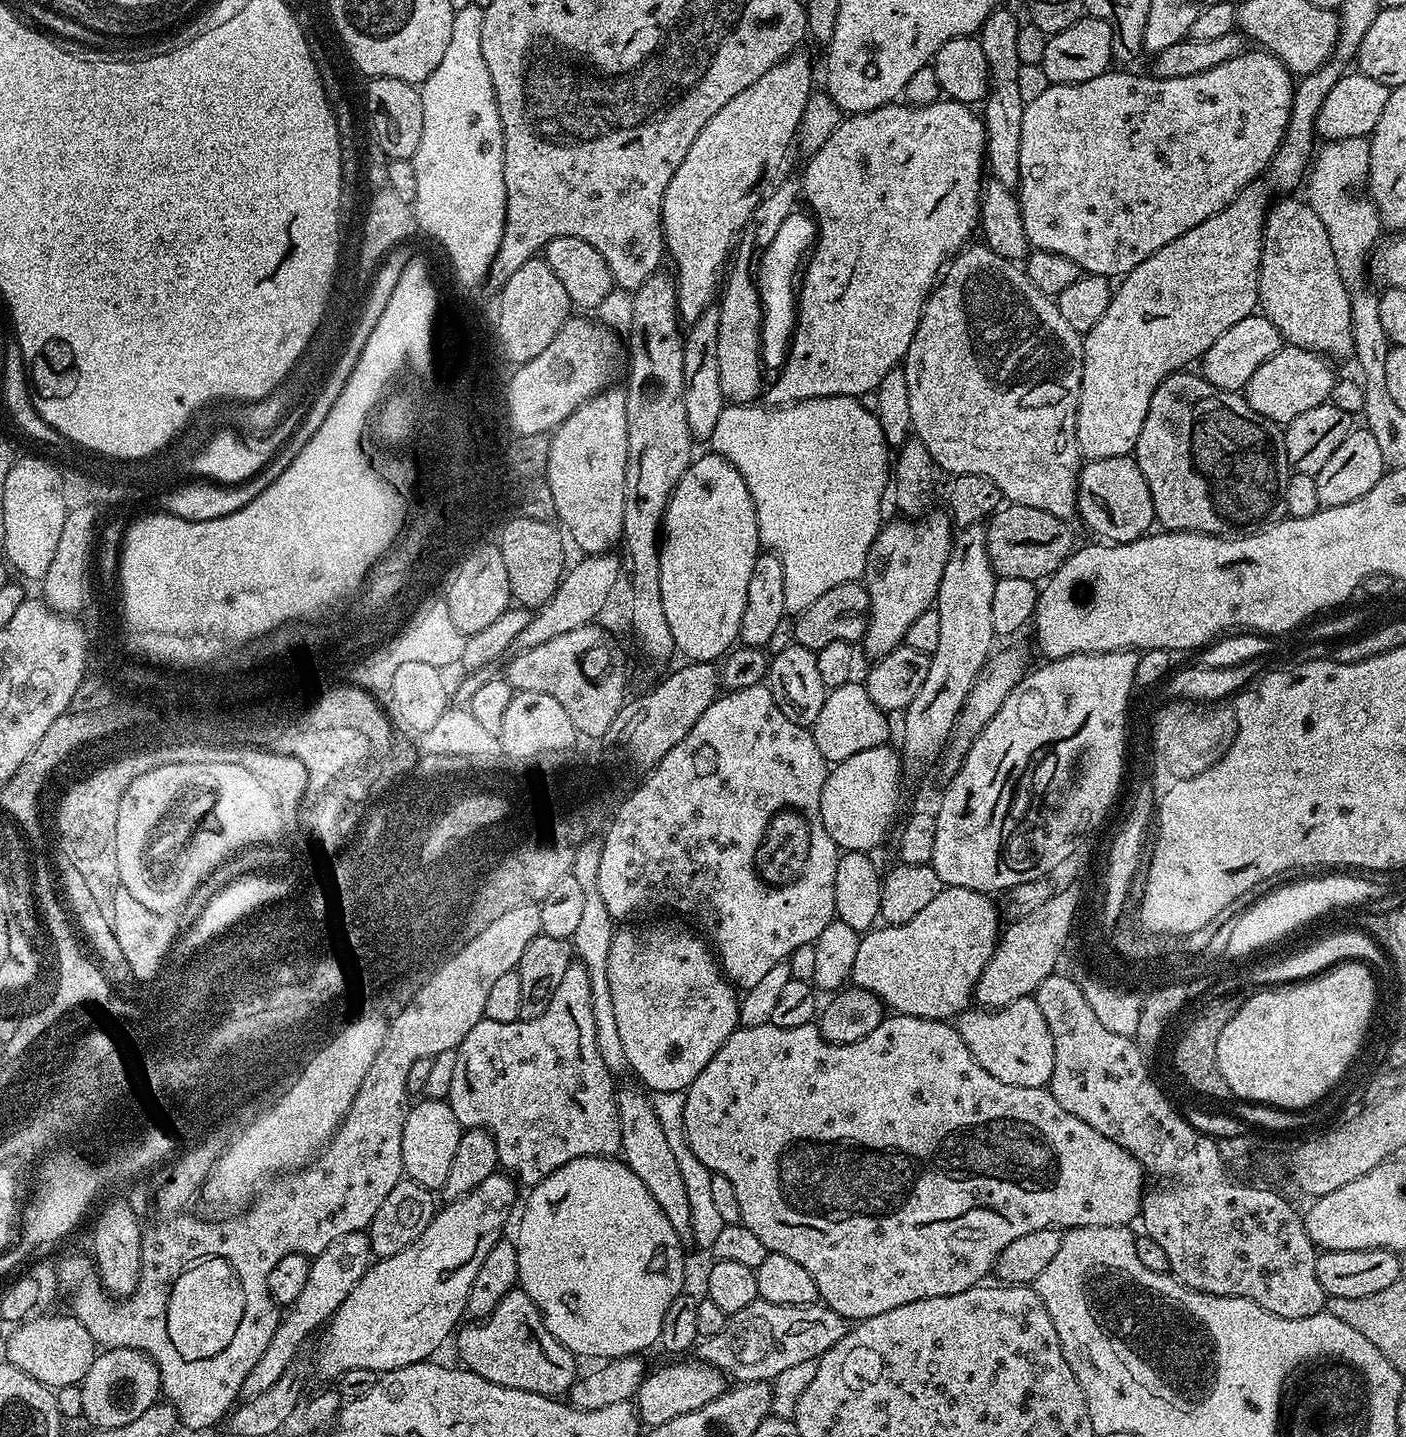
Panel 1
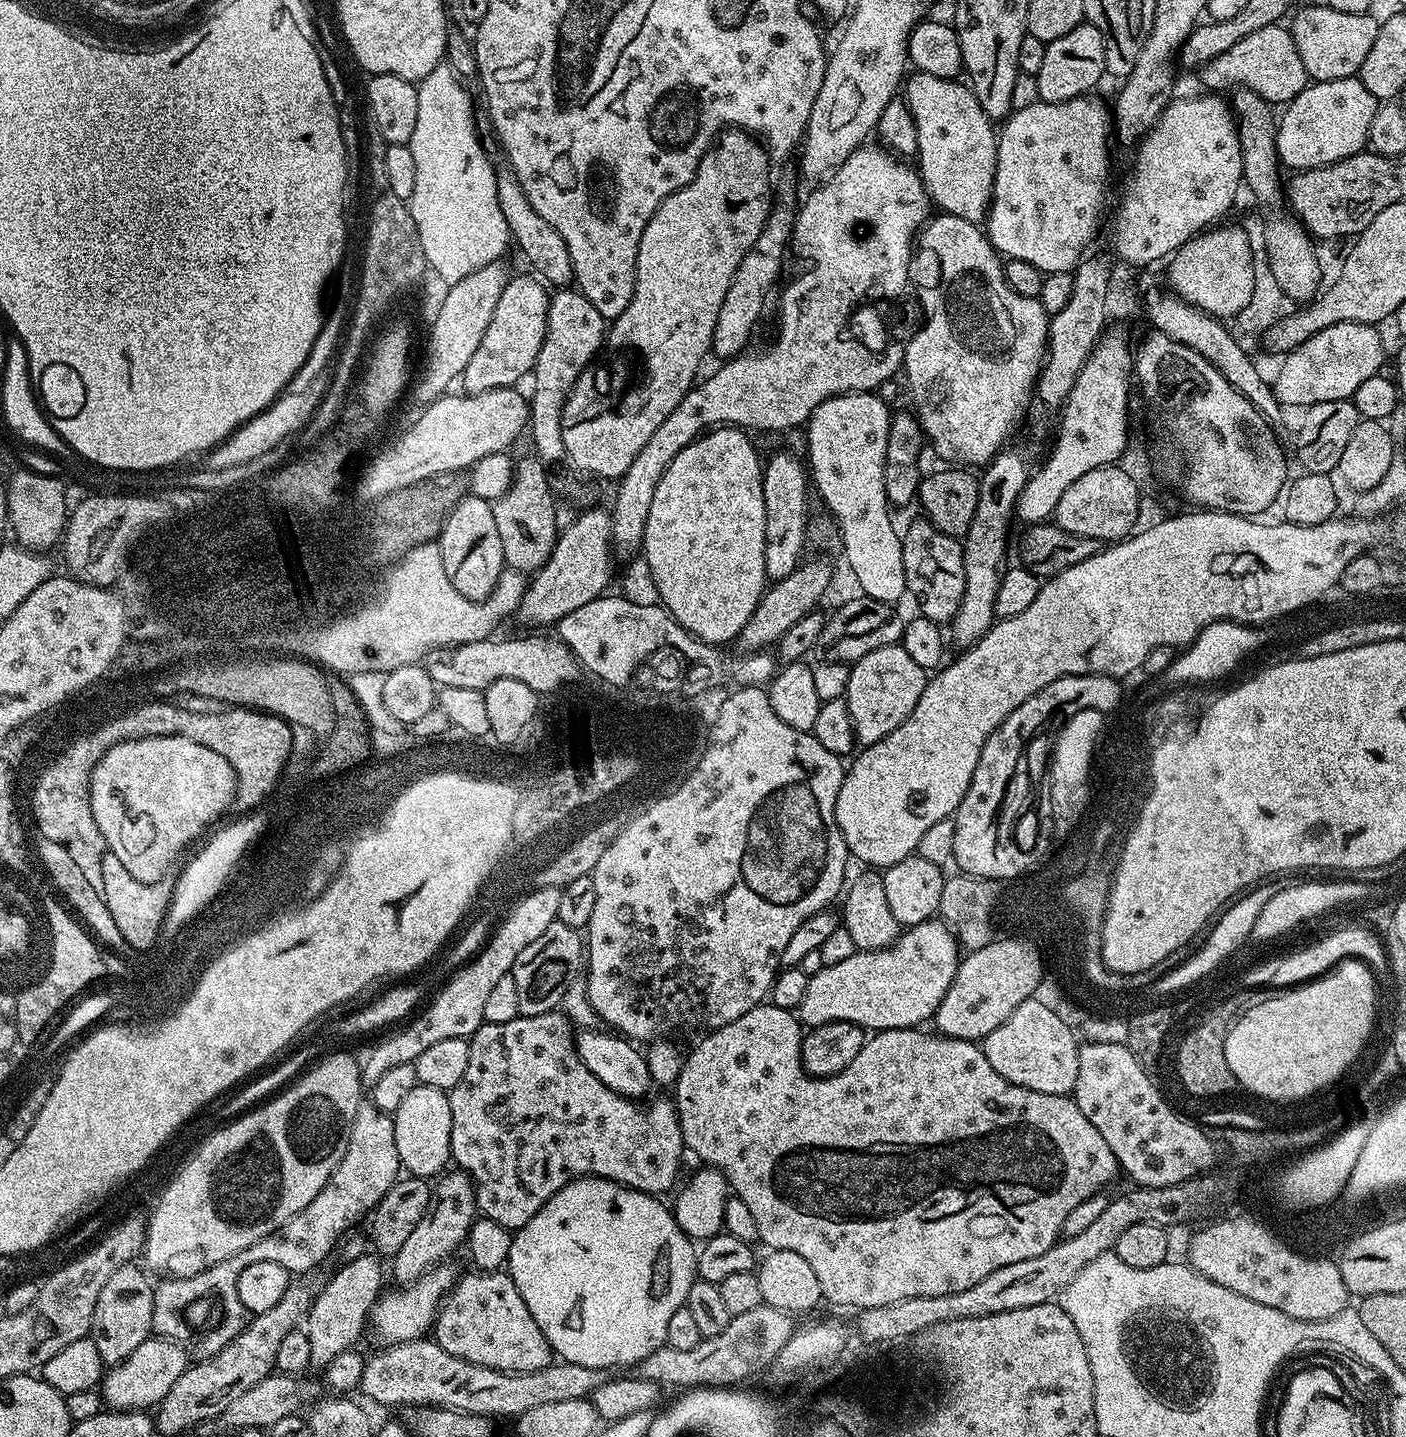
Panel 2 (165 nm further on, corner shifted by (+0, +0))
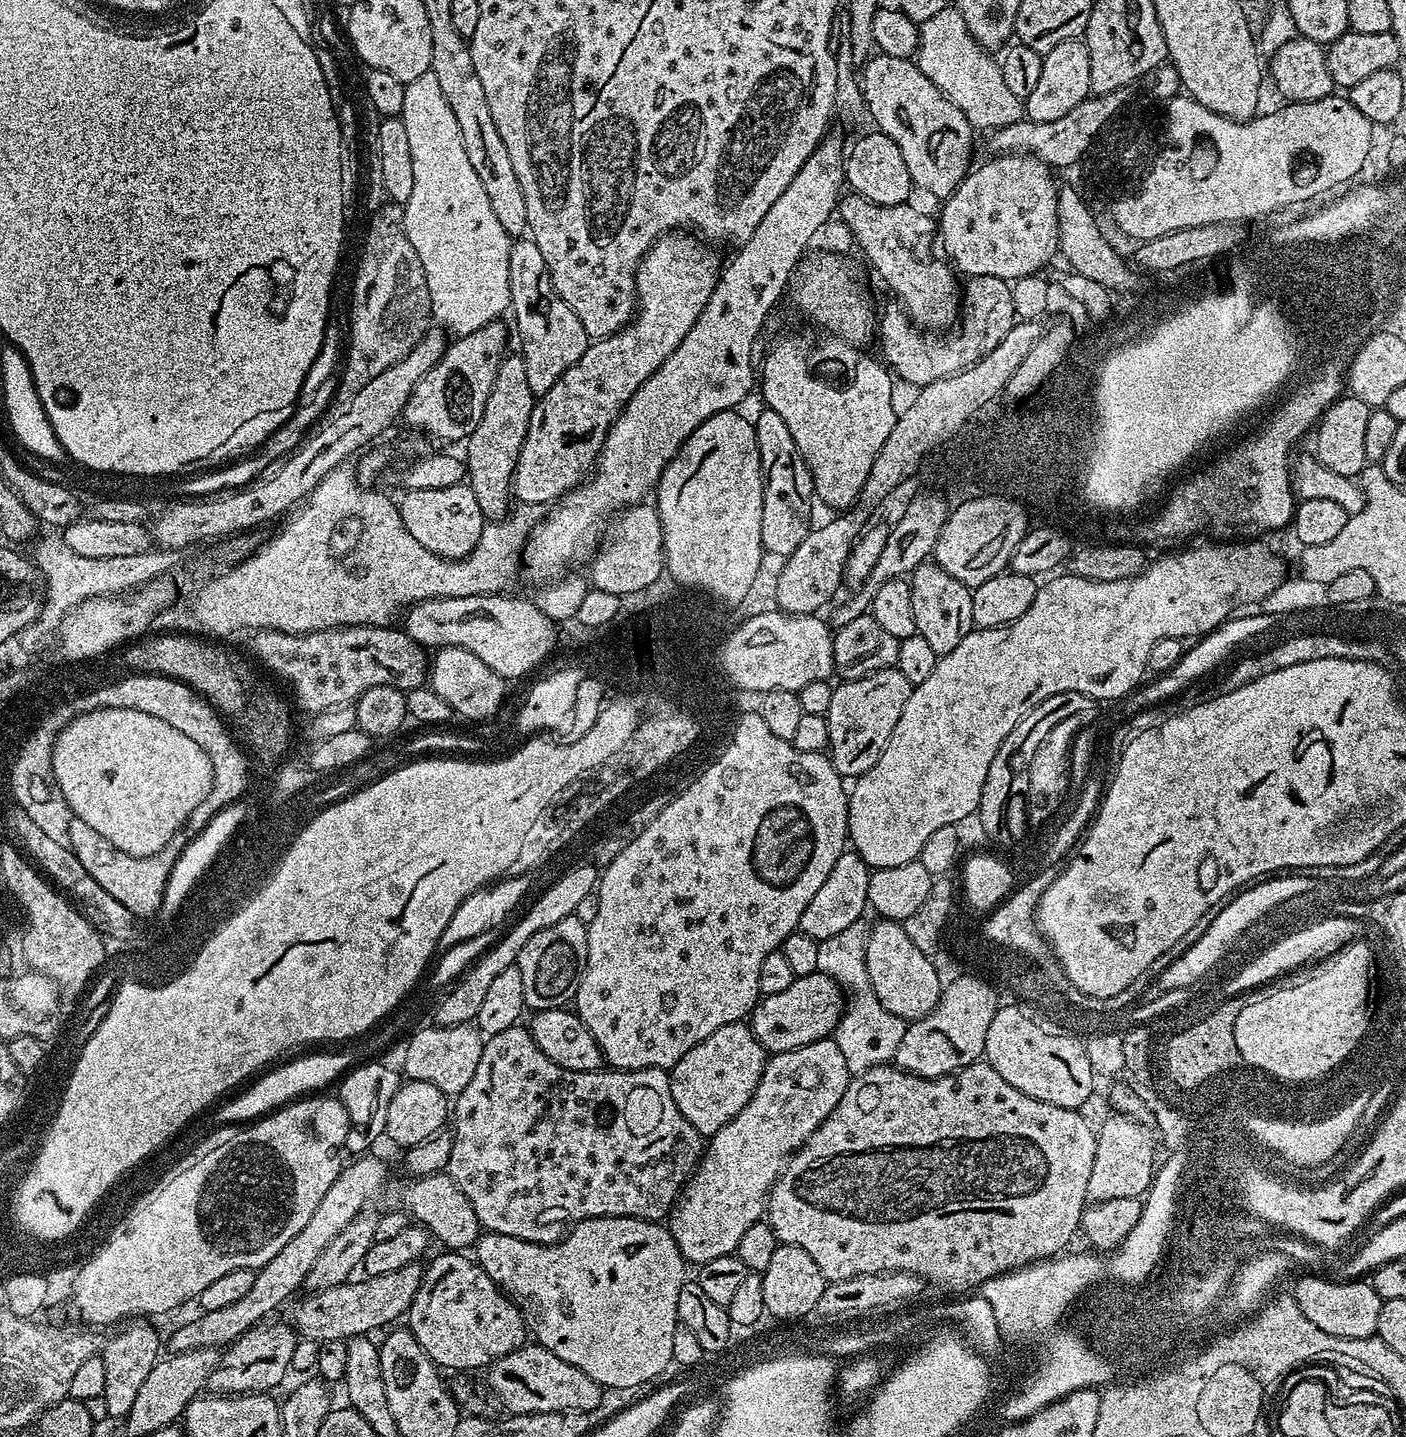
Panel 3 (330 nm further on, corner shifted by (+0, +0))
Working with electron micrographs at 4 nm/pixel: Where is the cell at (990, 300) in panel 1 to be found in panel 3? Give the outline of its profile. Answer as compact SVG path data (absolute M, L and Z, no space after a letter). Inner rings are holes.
M854 191L841 195L838 205L838 220L845 224L852 231L852 236L856 239L858 247L864 251L866 259L872 263L872 268L888 283L888 288L893 292L895 299L907 314L909 320L921 330L928 328L948 328L960 319L960 309L962 307L962 284L958 279L951 263L943 259L935 260L932 257L932 240L934 244L934 220L924 212L912 208L911 203L895 204L894 206L882 206L870 202L864 196L859 196Z

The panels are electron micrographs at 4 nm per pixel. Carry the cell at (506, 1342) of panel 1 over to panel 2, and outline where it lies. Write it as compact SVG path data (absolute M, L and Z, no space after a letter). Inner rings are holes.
M472 1270L469 1276L461 1275L452 1285L451 1292L436 1313L434 1339L442 1346L442 1350L446 1350L446 1354L454 1354L466 1362L474 1362L478 1366L486 1366L499 1372L542 1370L554 1360L550 1342L546 1342L546 1334L538 1330L538 1322L534 1322L534 1314L526 1310L526 1302L522 1302L522 1294L518 1294L518 1286L514 1286L511 1276L504 1270L495 1272Z

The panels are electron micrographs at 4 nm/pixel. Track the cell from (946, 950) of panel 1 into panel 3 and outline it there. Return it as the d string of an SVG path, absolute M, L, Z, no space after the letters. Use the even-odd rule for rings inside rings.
M817 971L798 976L787 990L763 997L752 1010L750 1027L765 1053L775 1054L829 1039L845 1014L846 996L840 985Z

